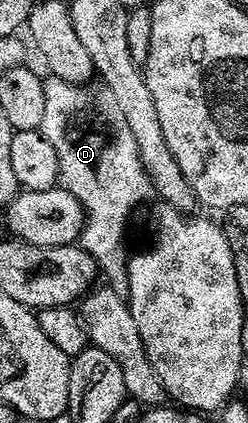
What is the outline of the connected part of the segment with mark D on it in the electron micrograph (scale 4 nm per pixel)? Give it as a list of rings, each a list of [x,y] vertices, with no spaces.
[[[52,76],[43,82],[43,120],[39,127],[42,136],[55,148],[55,156],[59,159],[58,183],[62,190],[71,192],[75,200],[85,209],[86,222],[81,229],[79,245],[81,249],[96,260],[104,281],[115,296],[124,302],[129,301],[129,251],[123,245],[125,230],[131,212],[153,194],[153,182],[139,160],[139,148],[135,144],[135,136],[131,136],[131,128],[127,128],[127,120],[119,104],[115,104],[115,96],[97,84],[78,84]]]

